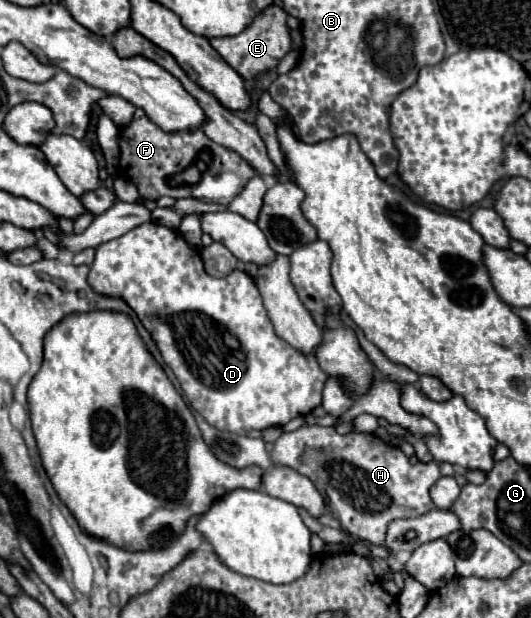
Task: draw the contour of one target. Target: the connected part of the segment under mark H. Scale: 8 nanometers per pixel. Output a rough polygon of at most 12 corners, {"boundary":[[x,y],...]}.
{"boundary":[[307,426],[273,464],[311,478],[355,538],[435,508],[437,462],[375,434]]}

